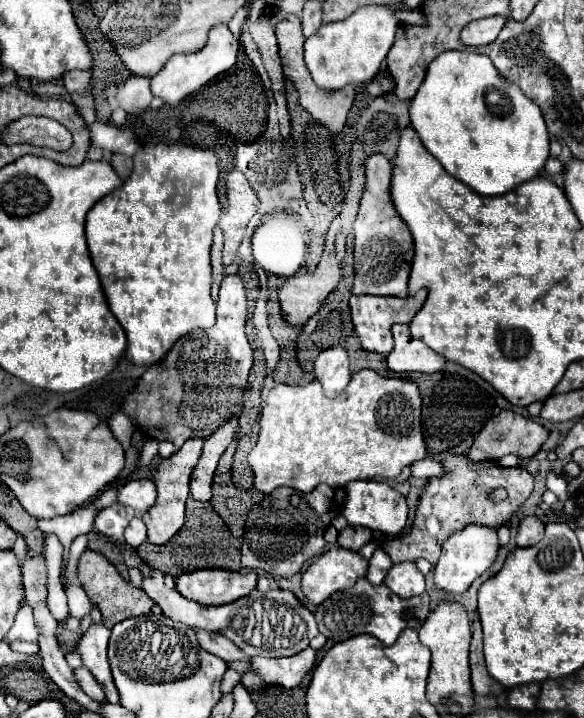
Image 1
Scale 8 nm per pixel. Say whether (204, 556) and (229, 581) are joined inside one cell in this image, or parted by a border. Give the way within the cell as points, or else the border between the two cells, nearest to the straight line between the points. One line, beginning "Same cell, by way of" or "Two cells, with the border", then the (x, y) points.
Two cells, with the border (176, 577), (178, 577), (181, 573), (184, 572), (193, 572), (204, 568), (219, 568), (229, 571), (243, 570)

